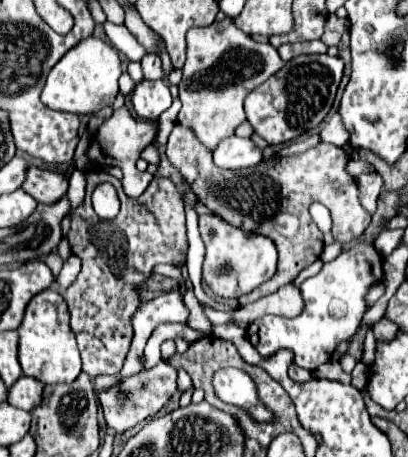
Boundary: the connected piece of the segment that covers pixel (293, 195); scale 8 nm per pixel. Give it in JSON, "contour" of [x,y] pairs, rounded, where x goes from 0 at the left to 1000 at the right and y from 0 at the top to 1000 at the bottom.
{"contour":[[[426,274],[412,317],[407,317],[407,344],[412,352],[441,374],[446,392],[471,409],[480,435],[500,444],[525,470],[544,475],[554,488],[574,497],[593,497],[603,505],[627,505],[652,519],[662,519],[676,532],[681,545],[681,593],[667,611],[657,611],[647,624],[623,632],[618,641],[583,654],[588,667],[618,663],[647,646],[662,646],[681,637],[691,624],[721,615],[740,589],[750,589],[760,575],[770,575],[789,554],[789,510],[775,497],[775,488],[760,479],[755,453],[765,444],[794,444],[804,457],[814,457],[814,514],[828,519],[833,532],[858,532],[863,523],[877,523],[897,497],[907,492],[907,466],[882,449],[877,440],[877,400],[868,387],[848,379],[848,361],[858,344],[843,326],[819,322],[809,313],[784,313],[779,322],[755,326],[735,339],[706,339],[706,344],[662,344],[642,352],[637,361],[623,361],[613,370],[539,370],[520,352],[520,335],[475,300],[471,282],[456,282],[446,274]]]}

